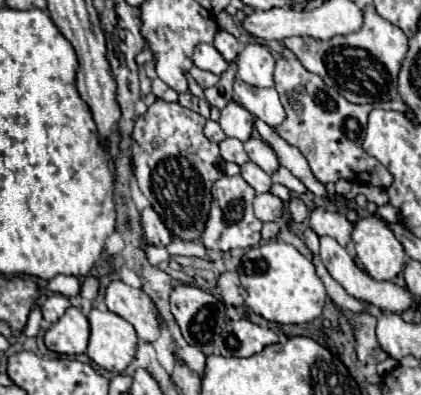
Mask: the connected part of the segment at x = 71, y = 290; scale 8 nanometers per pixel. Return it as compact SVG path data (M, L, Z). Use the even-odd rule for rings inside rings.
M58 275L48 282L47 285L55 285L55 292L66 297L76 296L80 292L80 282L74 276Z

